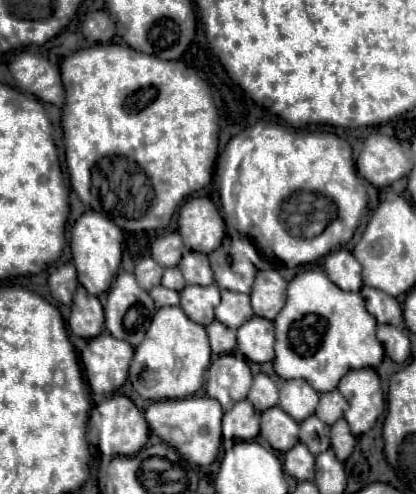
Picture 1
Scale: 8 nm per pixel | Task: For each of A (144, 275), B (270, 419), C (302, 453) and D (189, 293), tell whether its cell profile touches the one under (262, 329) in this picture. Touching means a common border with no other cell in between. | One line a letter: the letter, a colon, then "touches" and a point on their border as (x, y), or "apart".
A: apart
B: apart
C: apart
D: apart

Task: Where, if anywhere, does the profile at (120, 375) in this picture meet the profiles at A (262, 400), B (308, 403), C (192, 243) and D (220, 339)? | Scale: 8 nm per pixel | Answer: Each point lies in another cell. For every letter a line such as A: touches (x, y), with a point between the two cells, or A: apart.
A: apart
B: apart
C: apart
D: apart

